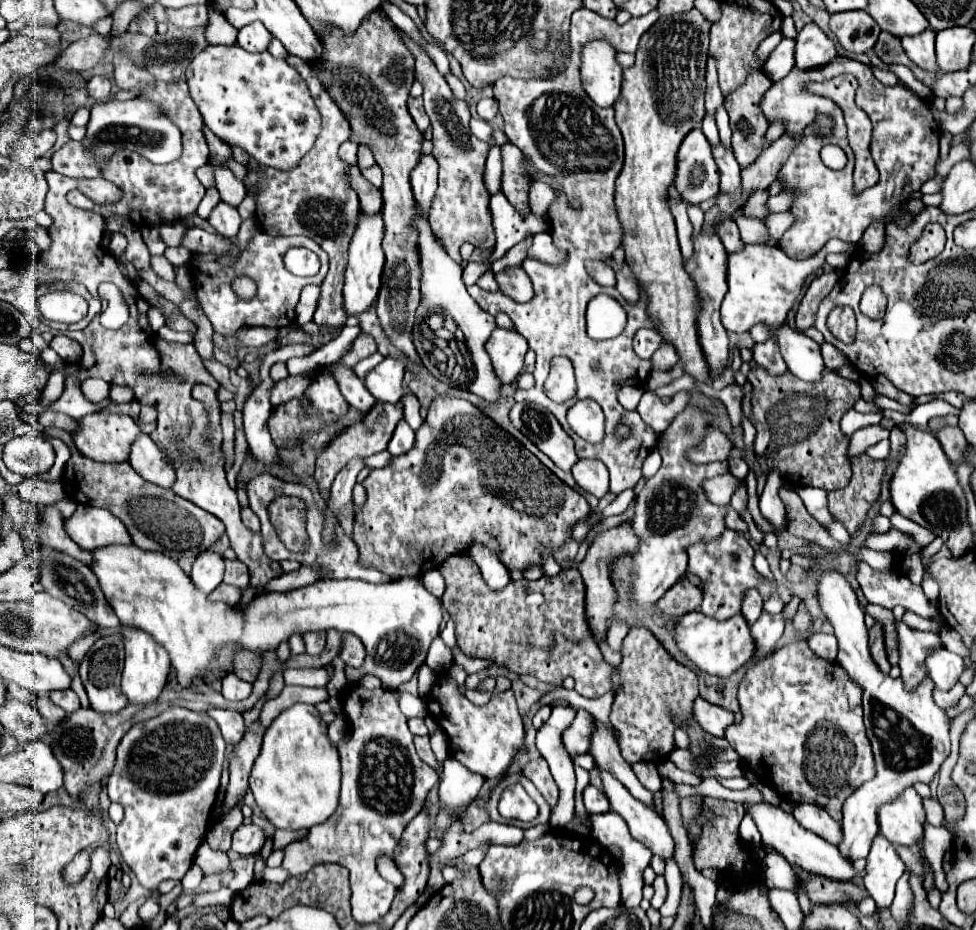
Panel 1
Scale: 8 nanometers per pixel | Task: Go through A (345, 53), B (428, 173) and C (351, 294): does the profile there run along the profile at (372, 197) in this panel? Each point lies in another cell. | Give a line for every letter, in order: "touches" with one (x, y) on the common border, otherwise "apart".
A: touches (382, 199)
B: apart
C: touches (369, 213)

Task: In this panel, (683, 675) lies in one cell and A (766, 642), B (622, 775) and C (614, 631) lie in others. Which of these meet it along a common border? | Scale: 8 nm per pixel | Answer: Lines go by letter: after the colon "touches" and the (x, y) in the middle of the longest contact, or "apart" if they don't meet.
A: apart
B: touches (622, 755)
C: touches (623, 638)

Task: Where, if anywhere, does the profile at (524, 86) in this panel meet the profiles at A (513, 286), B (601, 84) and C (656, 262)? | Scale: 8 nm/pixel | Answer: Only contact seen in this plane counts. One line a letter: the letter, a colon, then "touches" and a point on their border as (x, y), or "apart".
A: touches (532, 288)
B: touches (580, 71)
C: touches (618, 175)

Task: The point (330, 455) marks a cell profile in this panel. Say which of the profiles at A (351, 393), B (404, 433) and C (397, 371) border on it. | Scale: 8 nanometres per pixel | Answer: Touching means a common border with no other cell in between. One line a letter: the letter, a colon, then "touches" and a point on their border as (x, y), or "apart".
A: touches (370, 409)
B: touches (392, 433)
C: touches (388, 401)

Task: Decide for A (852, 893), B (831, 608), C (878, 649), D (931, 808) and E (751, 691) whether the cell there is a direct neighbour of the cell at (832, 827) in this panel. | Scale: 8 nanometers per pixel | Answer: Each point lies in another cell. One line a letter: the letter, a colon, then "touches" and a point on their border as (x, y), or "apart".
A: apart
B: touches (842, 834)
C: apart
D: apart
E: touches (823, 809)

